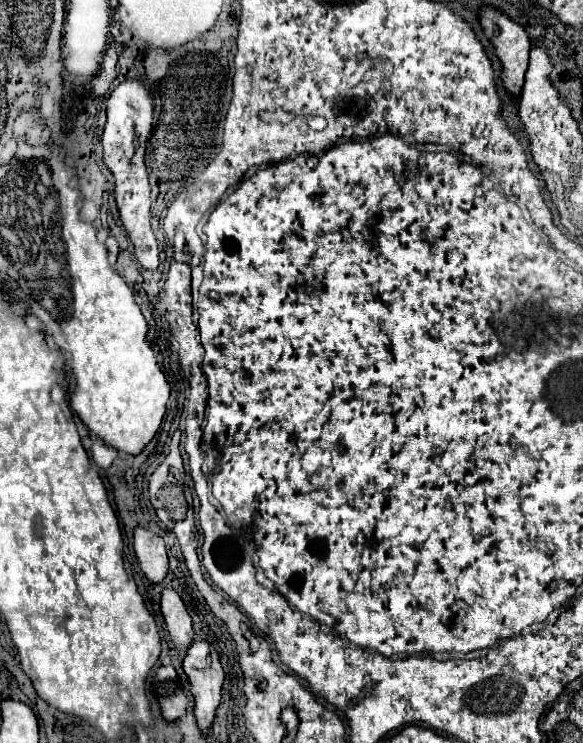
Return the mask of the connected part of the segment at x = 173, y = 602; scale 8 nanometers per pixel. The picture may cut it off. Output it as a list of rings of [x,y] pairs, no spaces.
[[[171,586],[163,588],[161,592],[161,612],[165,616],[165,624],[167,624],[167,632],[171,640],[177,644],[177,648],[185,650],[193,642],[191,616],[181,596]]]

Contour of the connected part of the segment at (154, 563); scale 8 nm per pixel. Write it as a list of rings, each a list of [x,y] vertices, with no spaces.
[[[137,526],[133,532],[133,548],[135,548],[135,556],[145,576],[151,582],[161,582],[169,566],[163,538],[149,528]]]

